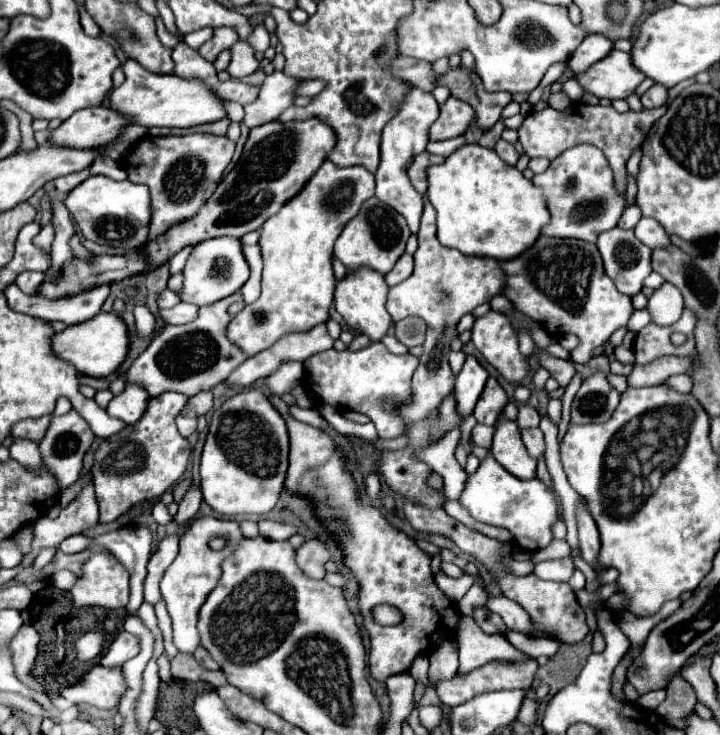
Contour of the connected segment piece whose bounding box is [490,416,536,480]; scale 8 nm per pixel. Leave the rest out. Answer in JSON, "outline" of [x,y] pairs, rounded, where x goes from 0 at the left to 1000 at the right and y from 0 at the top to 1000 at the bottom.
{"outline":[[[700,566],[692,571],[681,615],[689,629],[694,629],[717,650],[739,653],[744,648],[744,626],[733,618],[722,596],[722,582],[714,571]]]}

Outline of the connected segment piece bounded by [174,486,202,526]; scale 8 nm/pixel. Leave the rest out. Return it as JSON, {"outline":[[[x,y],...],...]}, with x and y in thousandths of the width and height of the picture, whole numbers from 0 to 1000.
{"outline":[[[267,661],[261,667],[261,672],[256,675],[256,680],[250,683],[250,691],[247,691],[247,699],[242,702],[242,710],[247,716],[258,716],[264,707],[269,707],[275,691],[278,691],[278,683],[281,683],[281,672],[278,672],[278,664],[275,661]]]}

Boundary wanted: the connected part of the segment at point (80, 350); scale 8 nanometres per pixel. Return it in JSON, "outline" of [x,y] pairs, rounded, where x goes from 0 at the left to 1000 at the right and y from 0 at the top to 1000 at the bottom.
{"outline":[[[139,424],[128,435],[94,444],[89,452],[78,454],[75,476],[81,476],[81,484],[86,484],[89,490],[97,490],[108,506],[144,514],[164,506],[164,501],[172,495],[181,476],[181,454],[169,430],[164,430],[161,424]]]}

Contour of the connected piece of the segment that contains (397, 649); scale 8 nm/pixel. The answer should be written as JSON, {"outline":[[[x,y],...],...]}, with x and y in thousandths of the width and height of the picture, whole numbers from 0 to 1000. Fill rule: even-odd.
{"outline":[[[375,539],[375,544],[381,552],[386,552],[386,561],[394,563],[397,577],[400,577],[400,588],[403,588],[403,634],[400,634],[400,648],[397,648],[397,664],[408,672],[425,675],[433,683],[439,699],[447,705],[447,710],[456,716],[456,721],[472,737],[472,743],[481,754],[481,770],[500,789],[497,816],[500,816],[500,830],[508,844],[506,846],[508,857],[514,863],[514,893],[511,893],[514,914],[525,928],[533,928],[536,922],[542,922],[547,917],[569,912],[575,895],[583,887],[600,884],[614,868],[619,868],[619,863],[628,860],[633,852],[636,833],[631,830],[631,822],[603,795],[603,786],[597,778],[597,756],[592,751],[586,751],[572,732],[567,732],[561,724],[550,721],[547,716],[542,716],[536,710],[533,699],[528,699],[528,694],[522,688],[497,678],[494,659],[492,659],[489,648],[483,645],[483,639],[478,639],[478,626],[472,623],[461,596],[456,590],[450,590],[444,582],[436,582],[431,577],[422,577],[422,574],[403,569],[397,547],[392,547],[386,539]],[[528,822],[550,824],[561,835],[561,846],[556,846],[550,852],[522,849],[519,841],[514,838],[514,830]]]}

